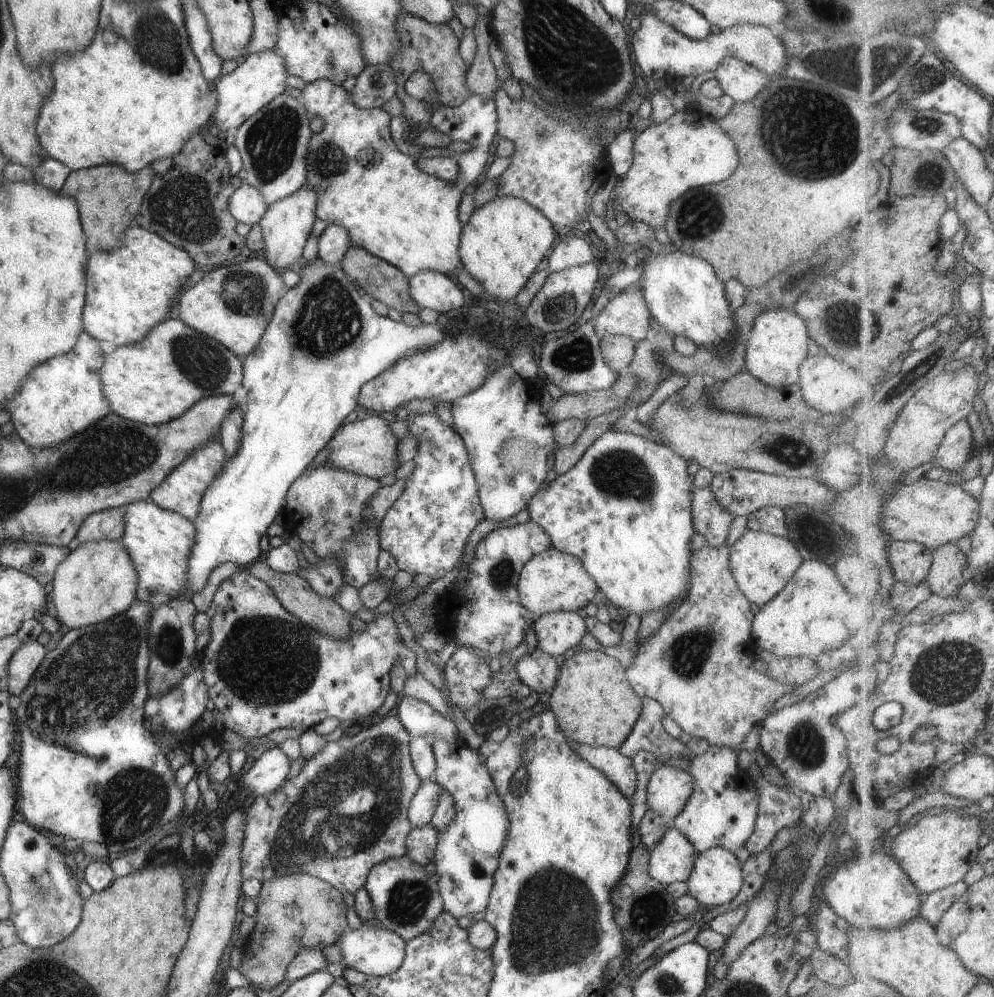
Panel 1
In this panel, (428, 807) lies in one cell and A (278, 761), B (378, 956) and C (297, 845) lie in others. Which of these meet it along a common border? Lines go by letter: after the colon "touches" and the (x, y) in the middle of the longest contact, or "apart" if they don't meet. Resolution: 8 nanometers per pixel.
A: apart
B: apart
C: touches (408, 805)

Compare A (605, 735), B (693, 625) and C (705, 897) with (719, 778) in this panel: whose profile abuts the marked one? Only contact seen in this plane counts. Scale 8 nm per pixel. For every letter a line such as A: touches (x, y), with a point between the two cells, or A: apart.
A: apart
B: touches (723, 746)
C: touches (716, 846)

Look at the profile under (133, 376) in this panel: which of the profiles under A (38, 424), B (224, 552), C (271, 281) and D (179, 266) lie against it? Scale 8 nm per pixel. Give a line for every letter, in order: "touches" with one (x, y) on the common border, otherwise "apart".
A: touches (101, 383)
B: touches (241, 374)
C: touches (207, 336)
D: touches (142, 337)

